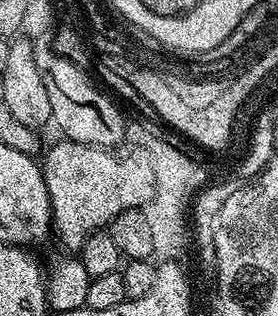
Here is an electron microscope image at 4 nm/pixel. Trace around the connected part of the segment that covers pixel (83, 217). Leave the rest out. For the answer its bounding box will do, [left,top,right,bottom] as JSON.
[41,138,151,250]

